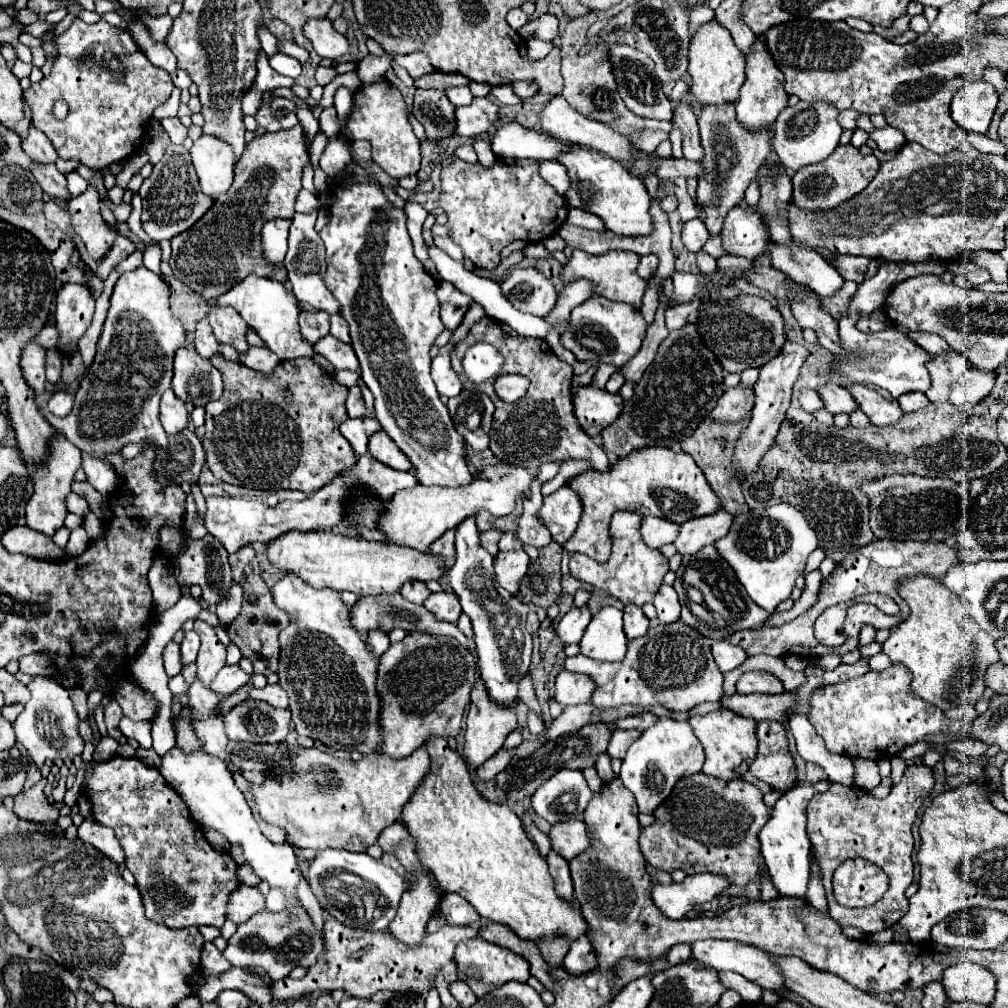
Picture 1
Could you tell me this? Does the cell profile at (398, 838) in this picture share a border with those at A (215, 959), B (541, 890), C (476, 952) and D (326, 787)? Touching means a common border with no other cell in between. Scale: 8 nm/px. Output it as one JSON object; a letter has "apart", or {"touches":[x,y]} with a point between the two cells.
{"A":"apart","B":{"touches":[413,843]},"C":"apart","D":{"touches":[384,829]}}

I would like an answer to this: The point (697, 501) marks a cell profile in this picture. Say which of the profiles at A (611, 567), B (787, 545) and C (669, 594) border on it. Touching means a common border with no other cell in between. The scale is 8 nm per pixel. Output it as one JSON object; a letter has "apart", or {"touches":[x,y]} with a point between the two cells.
{"A":{"touches":[608,536]},"B":"apart","C":"apart"}

